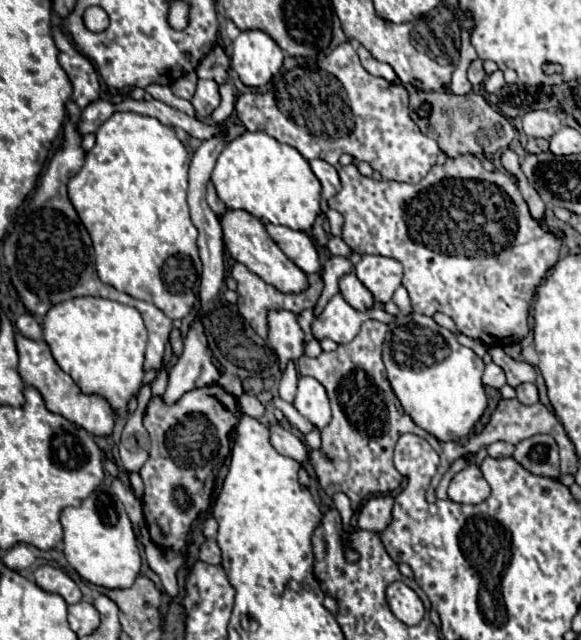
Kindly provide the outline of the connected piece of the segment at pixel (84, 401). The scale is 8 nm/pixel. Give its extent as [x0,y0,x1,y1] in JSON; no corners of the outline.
[17,334,117,438]

